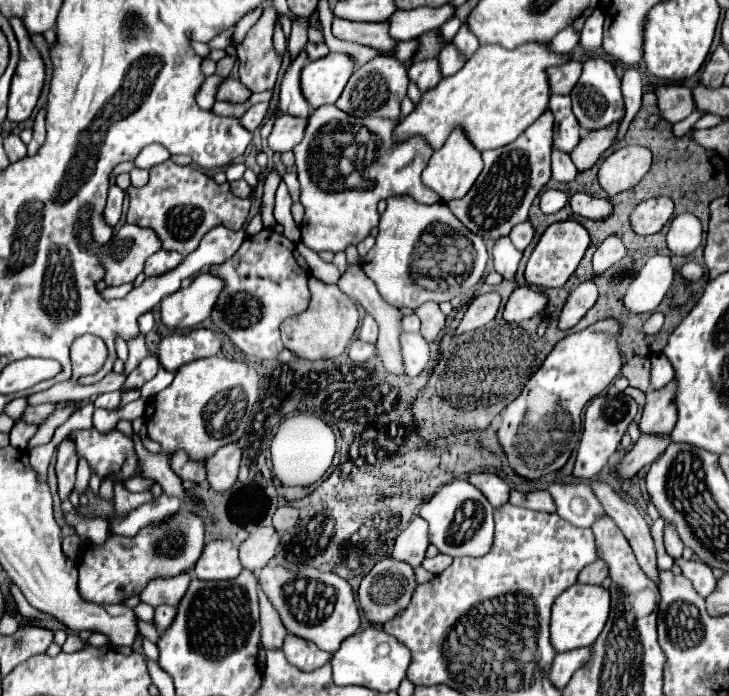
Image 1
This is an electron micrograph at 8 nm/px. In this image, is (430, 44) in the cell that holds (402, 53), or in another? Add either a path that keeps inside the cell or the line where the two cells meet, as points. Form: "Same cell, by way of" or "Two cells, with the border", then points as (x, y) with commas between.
Two cells, with the border (412, 61), (414, 60), (414, 57), (418, 54), (418, 51), (420, 49), (420, 43), (418, 39)

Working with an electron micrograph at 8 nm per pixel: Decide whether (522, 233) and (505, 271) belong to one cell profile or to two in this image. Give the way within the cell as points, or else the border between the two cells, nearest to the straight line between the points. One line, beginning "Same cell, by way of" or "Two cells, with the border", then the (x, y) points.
Two cells, with the border (509, 235), (509, 238), (512, 240), (512, 243), (514, 244), (514, 247), (517, 248), (517, 250), (520, 250), (522, 253)

